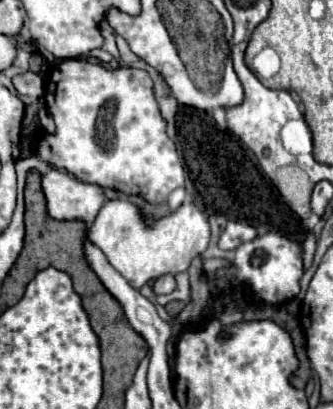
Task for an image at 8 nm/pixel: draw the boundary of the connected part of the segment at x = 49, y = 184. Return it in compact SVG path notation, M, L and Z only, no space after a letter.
M57 169L48 170L41 185L47 211L53 219L83 219L91 225L91 219L95 219L107 199L103 187L81 183L73 175Z

